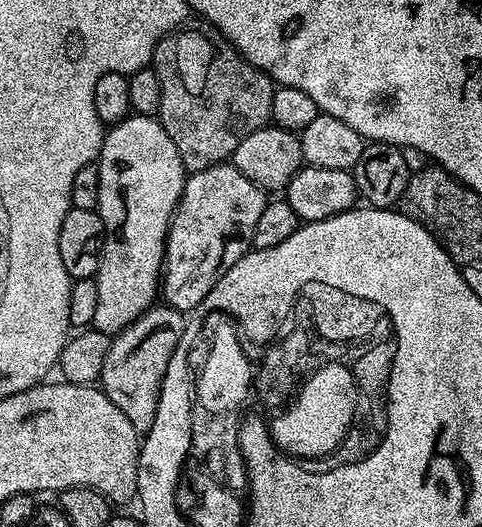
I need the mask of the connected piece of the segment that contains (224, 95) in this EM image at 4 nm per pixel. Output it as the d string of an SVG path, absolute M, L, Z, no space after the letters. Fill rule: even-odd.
M185 22L173 32L165 34L154 50L150 65L156 72L158 86L162 90L159 122L166 134L170 134L170 142L174 142L174 150L178 150L178 158L182 158L189 173L231 161L242 138L246 138L246 134L254 134L254 130L265 127L271 121L276 93L274 81L254 67L216 27L207 22L192 23Z

